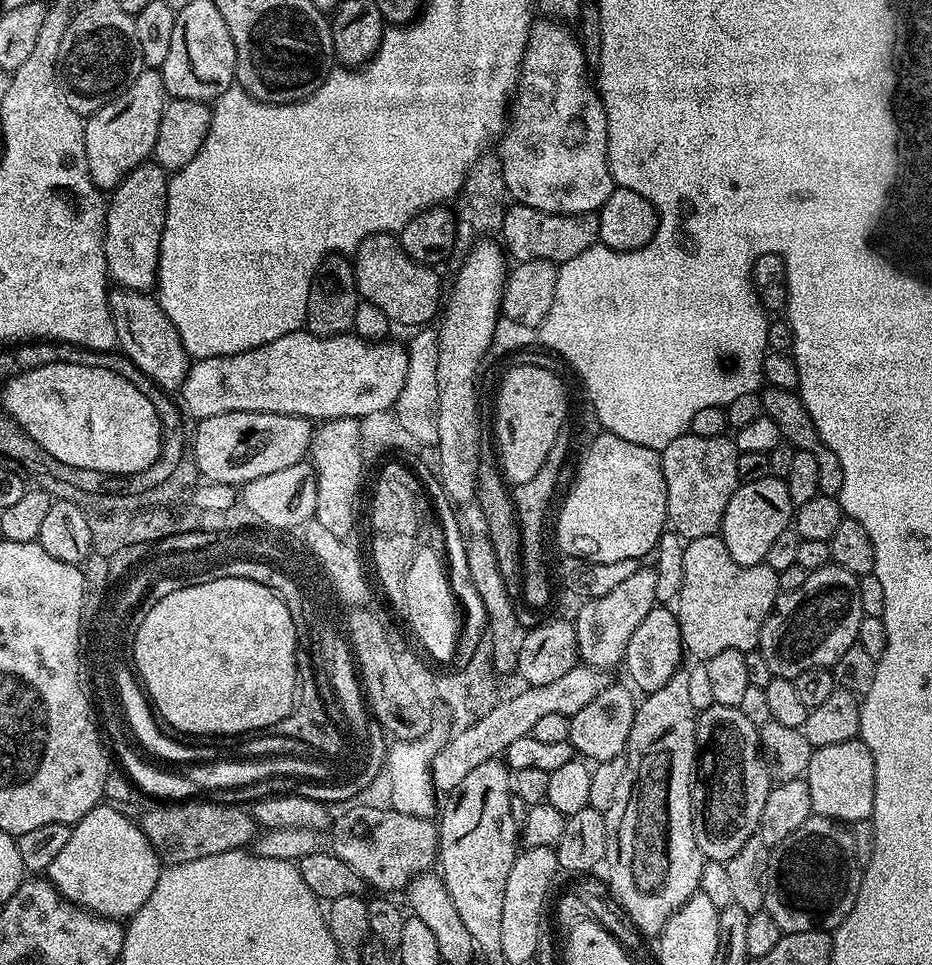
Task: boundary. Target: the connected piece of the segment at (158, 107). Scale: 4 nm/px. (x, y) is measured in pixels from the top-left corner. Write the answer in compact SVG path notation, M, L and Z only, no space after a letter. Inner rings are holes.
M145 70L135 76L123 92L85 119L86 162L97 188L115 190L138 165L155 153L158 122L162 122L165 103L163 75L156 70Z

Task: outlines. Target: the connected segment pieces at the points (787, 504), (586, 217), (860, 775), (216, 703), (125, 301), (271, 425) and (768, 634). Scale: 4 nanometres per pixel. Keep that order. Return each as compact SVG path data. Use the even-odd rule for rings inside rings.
M776 474L766 478L758 478L758 482L740 484L734 490L730 502L726 502L726 514L722 514L720 531L726 550L730 550L730 558L742 566L763 564L770 546L778 539L778 534L793 523L794 505L790 498L790 490L783 479Z
M513 203L504 210L504 221L498 236L507 255L511 259L513 256L513 261L548 260L559 266L570 258L578 258L582 250L599 241L600 217L594 212L583 212L577 216L553 216L550 212L539 212L525 204Z
M857 738L846 742L834 742L834 746L813 748L806 773L810 802L815 815L837 822L855 822L871 817L874 806L874 758L863 740Z
M244 577L218 578L217 581L186 586L166 595L150 607L136 632L136 656L140 656L140 668L144 668L144 676L148 676L148 688L152 688L152 696L160 700L160 708L164 708L164 712L172 710L174 720L184 720L184 728L248 728L253 734L259 733L256 720L277 720L283 712L287 712L290 699L290 661L294 658L292 653L297 643L290 635L288 615L289 611L278 593Z
M115 287L109 291L108 305L114 322L117 345L124 356L150 377L159 388L178 390L188 376L190 357L174 330L174 322L166 318L159 303L151 295L131 292L128 288Z
M231 412L218 414L195 425L196 436L190 440L190 456L196 462L196 471L213 484L243 486L262 474L286 470L286 466L301 463L312 447L313 425L300 416L286 414L258 414Z
M830 562L825 568L809 572L798 590L777 599L760 631L758 651L766 658L773 676L794 678L806 670L831 669L857 643L859 624L864 618L860 577Z

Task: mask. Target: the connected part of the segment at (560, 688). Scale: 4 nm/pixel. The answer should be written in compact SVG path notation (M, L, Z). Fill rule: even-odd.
M577 666L571 668L562 678L555 682L550 682L547 686L524 686L517 696L512 696L509 700L501 699L486 714L486 718L478 718L470 726L453 731L453 736L445 744L441 743L436 749L436 756L432 760L432 783L440 794L453 792L470 774L470 770L482 766L486 762L497 759L510 746L510 742L523 736L531 736L534 725L546 714L562 714L571 717L586 706L602 690L602 683L595 671L587 666Z

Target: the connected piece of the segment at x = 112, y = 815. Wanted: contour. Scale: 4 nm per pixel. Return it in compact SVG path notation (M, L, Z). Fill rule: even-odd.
M108 802L97 804L90 814L86 814L76 824L71 825L72 833L66 847L58 853L58 858L50 862L46 876L57 893L67 903L79 906L101 918L123 921L136 915L139 908L154 894L162 871L162 861L150 846L143 827L136 824L124 812L111 808Z

